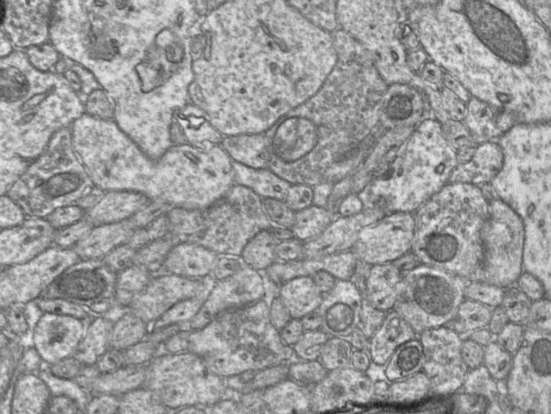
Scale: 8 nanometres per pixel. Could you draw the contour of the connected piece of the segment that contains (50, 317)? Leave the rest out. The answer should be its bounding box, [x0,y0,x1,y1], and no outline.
[33,313,86,365]

